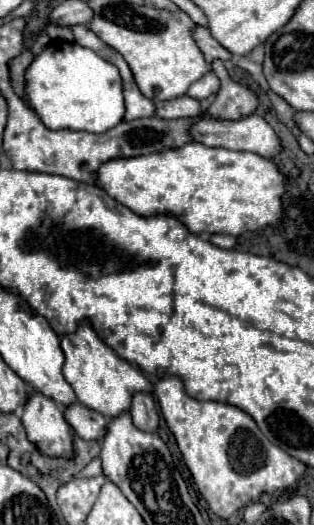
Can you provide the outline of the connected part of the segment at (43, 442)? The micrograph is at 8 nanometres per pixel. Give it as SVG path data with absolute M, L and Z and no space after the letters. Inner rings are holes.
M31 393L21 413L27 437L49 457L73 455L73 433L63 417L63 409L41 393Z

